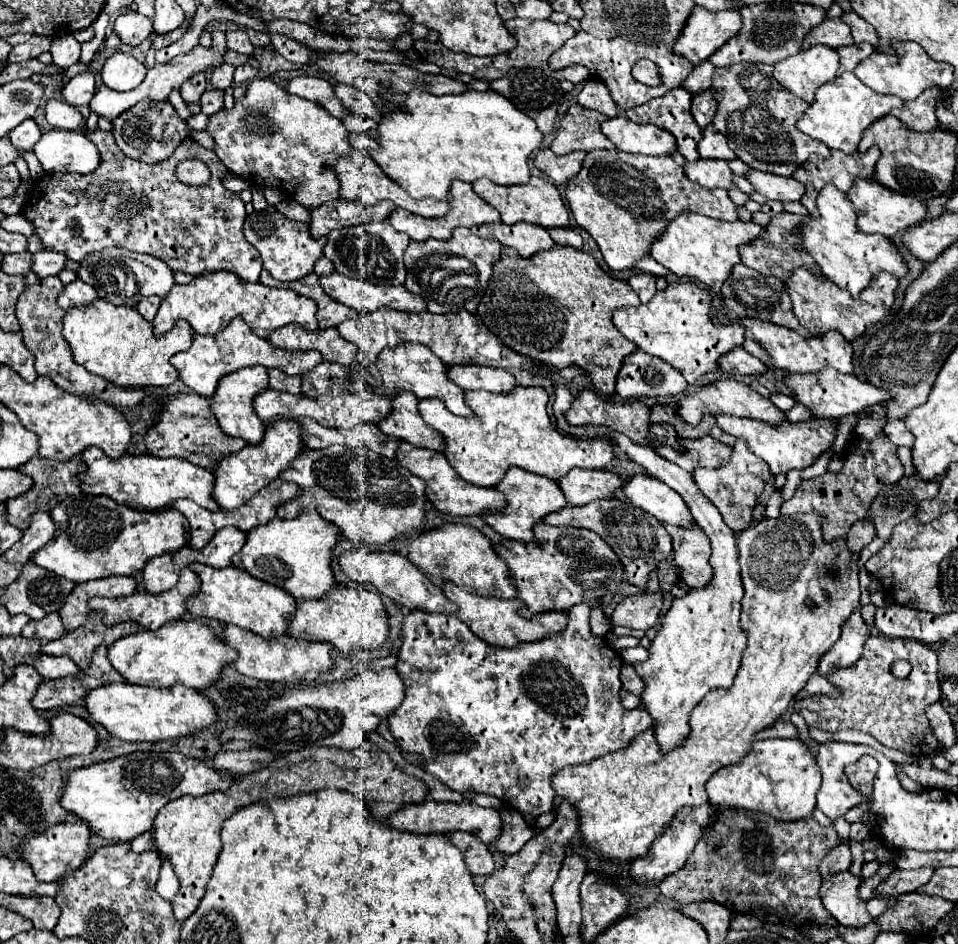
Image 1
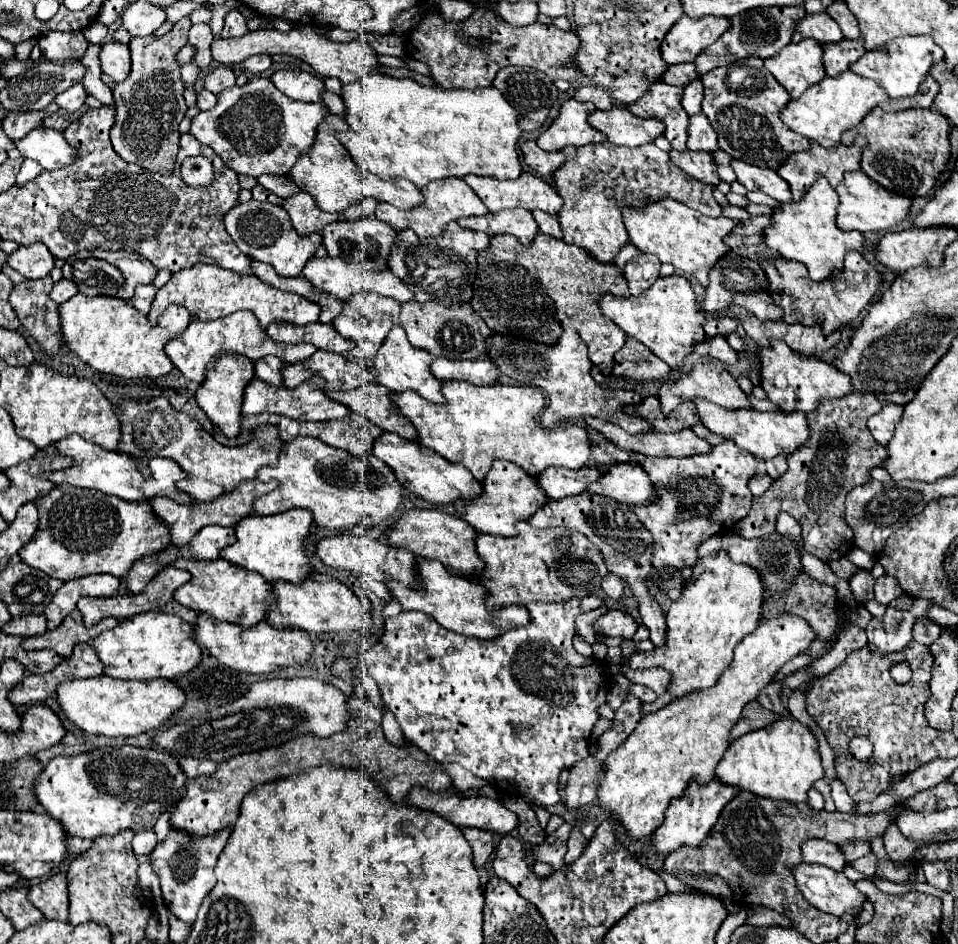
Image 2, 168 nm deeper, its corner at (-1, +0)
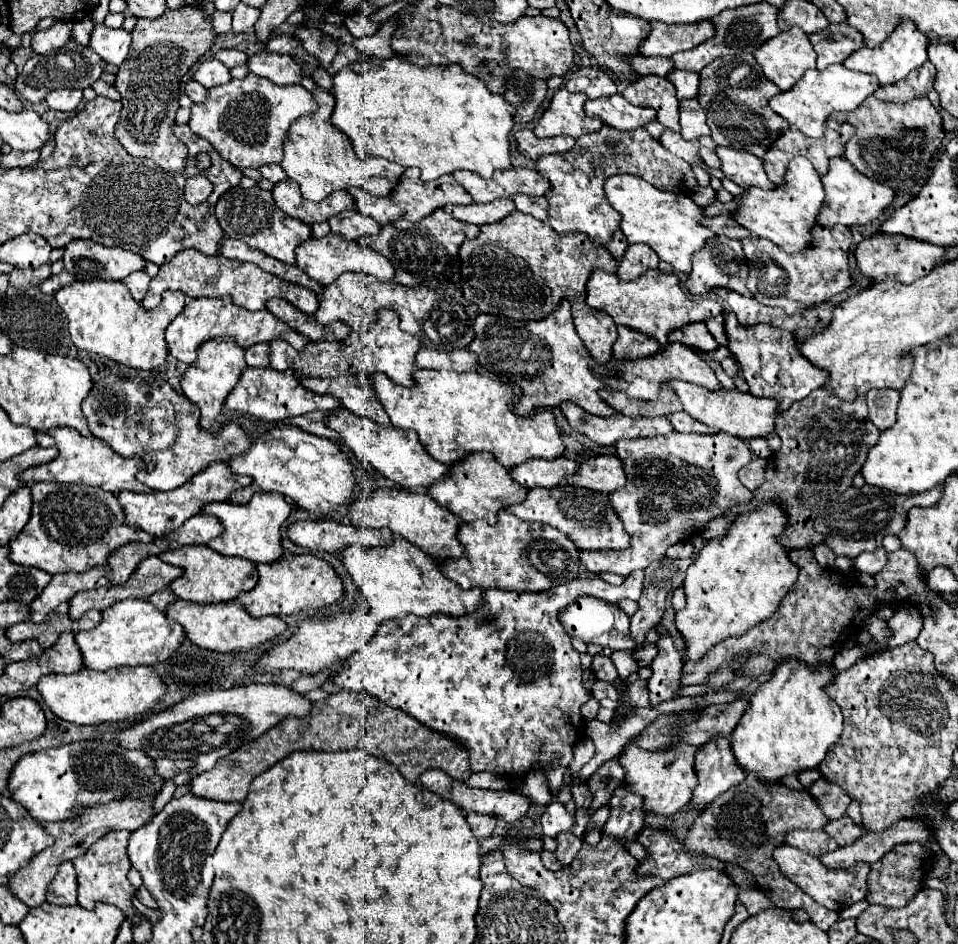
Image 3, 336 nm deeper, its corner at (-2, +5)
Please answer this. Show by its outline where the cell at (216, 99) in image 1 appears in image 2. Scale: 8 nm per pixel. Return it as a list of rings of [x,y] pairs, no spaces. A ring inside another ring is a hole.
[[[202,90],[202,92],[198,92],[198,108],[200,110],[208,110],[208,108],[212,108],[214,104],[216,104],[216,96],[212,94],[212,92],[208,92],[208,90]]]

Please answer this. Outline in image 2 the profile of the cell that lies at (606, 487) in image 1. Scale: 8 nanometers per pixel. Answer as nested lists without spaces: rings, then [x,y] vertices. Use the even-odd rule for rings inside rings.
[[[550,468],[542,472],[538,478],[538,484],[550,494],[552,500],[562,500],[570,496],[578,496],[588,490],[588,484],[596,482],[602,476],[598,468],[578,468],[578,470],[566,470],[566,468]]]

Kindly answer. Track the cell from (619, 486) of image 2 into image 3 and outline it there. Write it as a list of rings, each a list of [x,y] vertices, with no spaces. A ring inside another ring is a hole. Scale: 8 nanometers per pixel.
[[[615,455],[591,457],[583,461],[571,477],[567,477],[567,483],[599,493],[611,493],[625,485],[623,463]]]

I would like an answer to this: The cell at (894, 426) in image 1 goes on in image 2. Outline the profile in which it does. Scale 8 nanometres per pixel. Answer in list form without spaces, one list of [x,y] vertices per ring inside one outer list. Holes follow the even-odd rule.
[[[884,404],[882,412],[874,414],[868,420],[868,428],[870,428],[872,436],[878,440],[878,444],[886,446],[892,440],[894,430],[896,430],[896,424],[900,422],[900,418],[902,418],[902,406]]]

